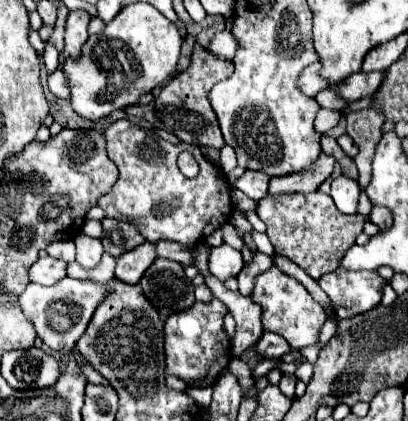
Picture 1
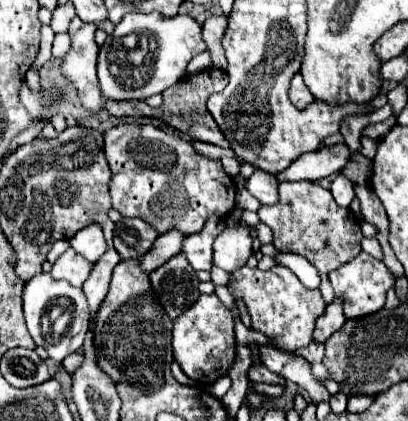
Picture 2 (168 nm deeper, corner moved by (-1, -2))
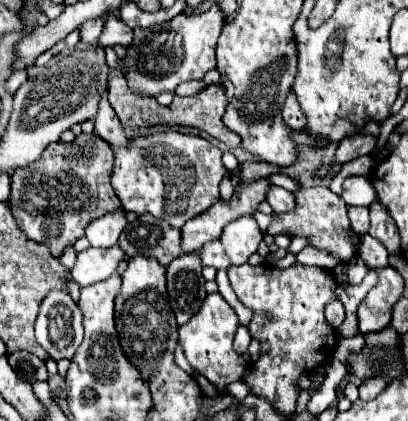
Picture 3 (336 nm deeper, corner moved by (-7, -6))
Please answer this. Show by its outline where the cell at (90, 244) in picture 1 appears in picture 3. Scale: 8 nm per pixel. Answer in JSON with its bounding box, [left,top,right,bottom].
[86,209,126,249]

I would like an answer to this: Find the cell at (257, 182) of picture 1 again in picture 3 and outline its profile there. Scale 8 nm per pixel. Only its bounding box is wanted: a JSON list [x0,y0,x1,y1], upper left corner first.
[266,185,294,213]

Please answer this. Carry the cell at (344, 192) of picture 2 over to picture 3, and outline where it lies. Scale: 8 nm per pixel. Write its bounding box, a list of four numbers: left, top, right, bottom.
[342,177,376,205]

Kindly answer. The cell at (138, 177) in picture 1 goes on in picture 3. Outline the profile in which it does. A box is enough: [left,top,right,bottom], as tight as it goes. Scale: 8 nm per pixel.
[112,131,226,229]

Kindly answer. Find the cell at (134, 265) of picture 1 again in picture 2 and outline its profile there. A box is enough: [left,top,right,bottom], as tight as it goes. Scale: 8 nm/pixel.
[140,231,182,273]

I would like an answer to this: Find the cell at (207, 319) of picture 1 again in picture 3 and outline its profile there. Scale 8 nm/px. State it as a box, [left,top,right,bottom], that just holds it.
[180,293,246,389]

